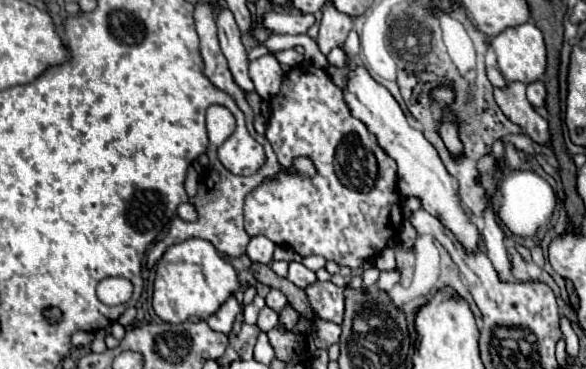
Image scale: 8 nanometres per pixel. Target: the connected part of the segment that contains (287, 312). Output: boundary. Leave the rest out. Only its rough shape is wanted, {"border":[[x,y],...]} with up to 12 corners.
{"border":[[291,305],[279,313],[279,327],[291,331],[301,313]]}

